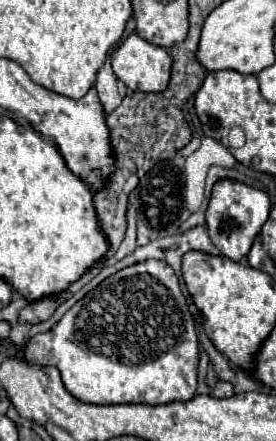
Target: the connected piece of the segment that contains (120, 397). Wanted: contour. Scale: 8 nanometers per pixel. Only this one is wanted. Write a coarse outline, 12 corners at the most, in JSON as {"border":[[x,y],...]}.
{"border":[[174,269],[104,279],[24,359],[84,403],[196,395]]}

